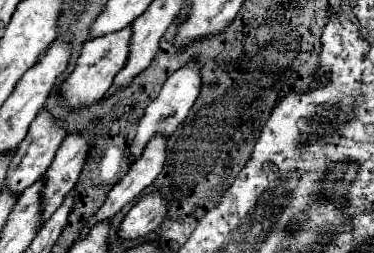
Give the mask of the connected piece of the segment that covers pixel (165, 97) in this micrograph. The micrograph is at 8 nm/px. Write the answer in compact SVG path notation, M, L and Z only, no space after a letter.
M187 63L185 67L181 67L179 71L175 71L163 85L159 97L155 101L149 103L149 107L145 109L145 115L141 117L139 121L139 127L137 127L137 135L129 147L129 159L131 163L141 157L145 145L149 143L151 137L155 135L163 135L163 137L171 137L175 133L175 129L179 127L179 123L189 115L189 109L193 107L195 99L199 97L199 91L201 91L201 75L199 75L199 65L197 63Z

